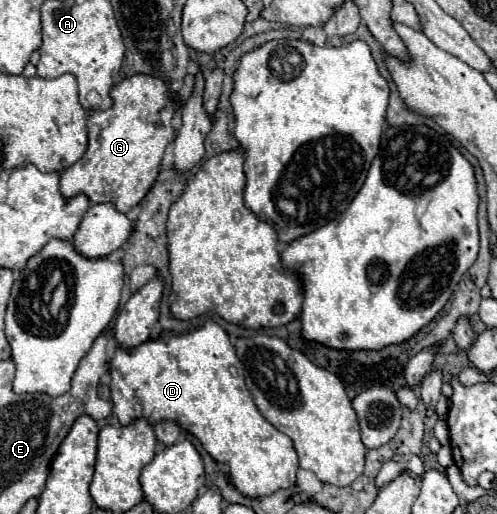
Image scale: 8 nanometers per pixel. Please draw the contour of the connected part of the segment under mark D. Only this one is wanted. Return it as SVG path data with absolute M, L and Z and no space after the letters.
M206 320L196 330L160 336L166 338L146 340L132 350L116 348L114 358L110 360L110 396L120 424L130 424L142 416L148 418L150 424L156 424L158 420L178 422L186 432L192 432L202 442L206 452L216 462L226 462L230 466L230 480L244 496L262 498L274 494L276 488L288 488L288 484L296 484L298 456L292 440L276 430L256 408L252 394L244 384L244 370L240 368L242 364L227 332L214 320Z

